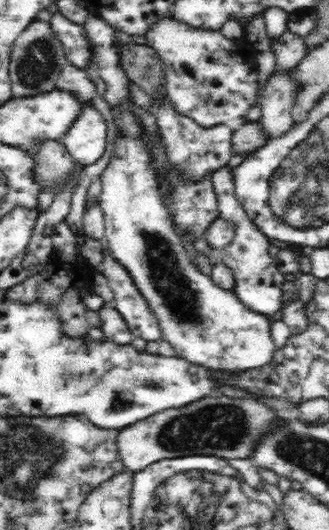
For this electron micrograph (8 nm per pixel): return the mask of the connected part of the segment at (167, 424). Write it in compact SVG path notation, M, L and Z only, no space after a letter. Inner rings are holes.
M225 395L204 398L181 408L170 408L158 412L118 431L118 436L116 436L117 458L120 459L124 467L128 467L135 472L144 470L145 466L155 460L177 456L214 454L214 456L222 456L222 458L227 459L249 458L252 444L258 440L262 431L266 430L276 420L276 417L277 414L274 410L253 399L238 400L228 398Z

